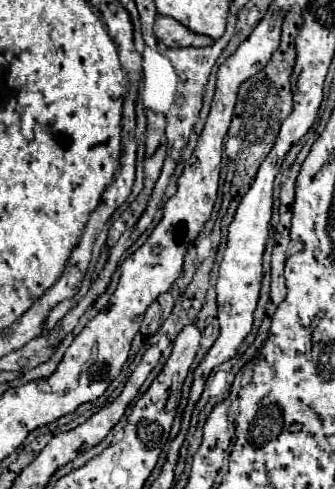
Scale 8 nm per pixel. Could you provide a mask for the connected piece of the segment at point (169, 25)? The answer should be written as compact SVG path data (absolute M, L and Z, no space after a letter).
M157 16L155 18L155 36L169 48L181 48L181 46L211 46L213 40L207 36L193 34L183 24L179 24L175 18L169 16Z

